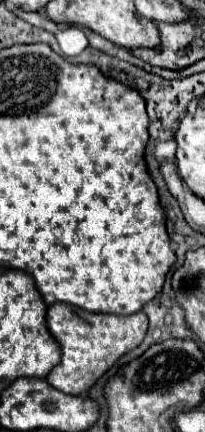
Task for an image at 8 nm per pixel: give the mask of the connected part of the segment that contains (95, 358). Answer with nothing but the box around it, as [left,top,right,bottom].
[46,302,148,394]

